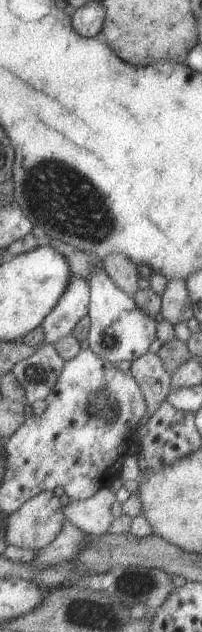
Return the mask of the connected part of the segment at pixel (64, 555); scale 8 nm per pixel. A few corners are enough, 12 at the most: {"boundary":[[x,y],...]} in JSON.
{"boundary":[[67,519],[56,537],[35,550],[37,571],[71,560],[86,543]]}

